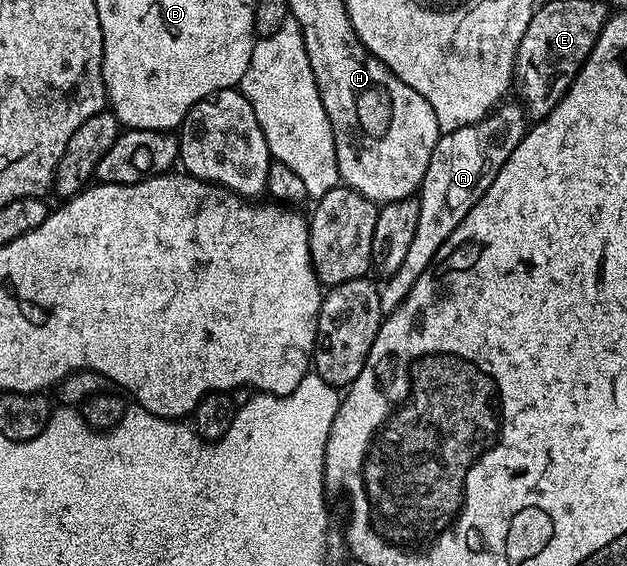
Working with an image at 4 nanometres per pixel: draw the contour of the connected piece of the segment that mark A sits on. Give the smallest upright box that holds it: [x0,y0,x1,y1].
[380,102,530,314]

